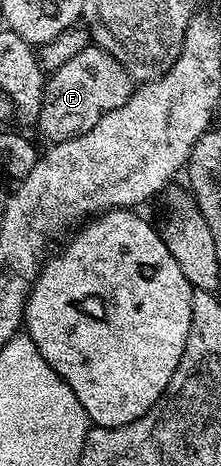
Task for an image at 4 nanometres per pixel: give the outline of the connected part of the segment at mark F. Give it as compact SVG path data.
M91 44L79 56L71 56L63 68L48 75L39 127L49 140L74 138L91 129L104 114L122 106L134 89L129 73L107 51Z

